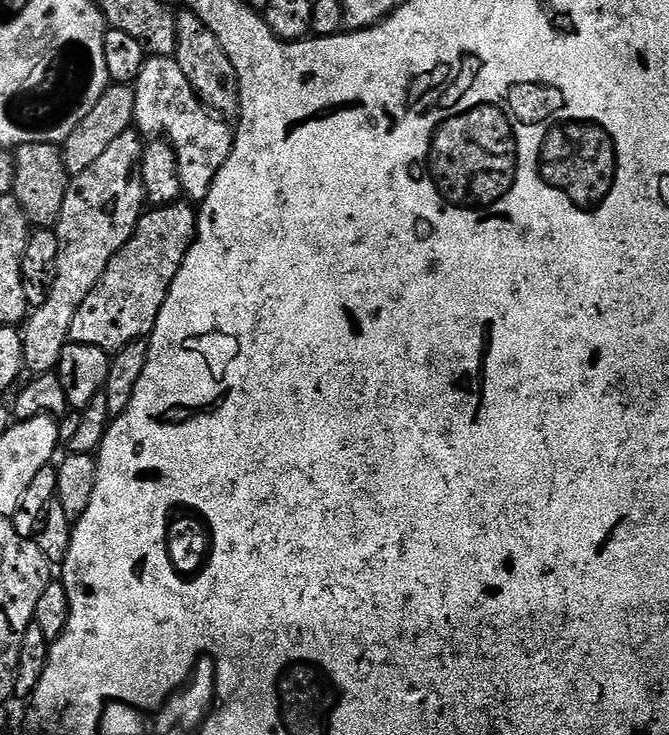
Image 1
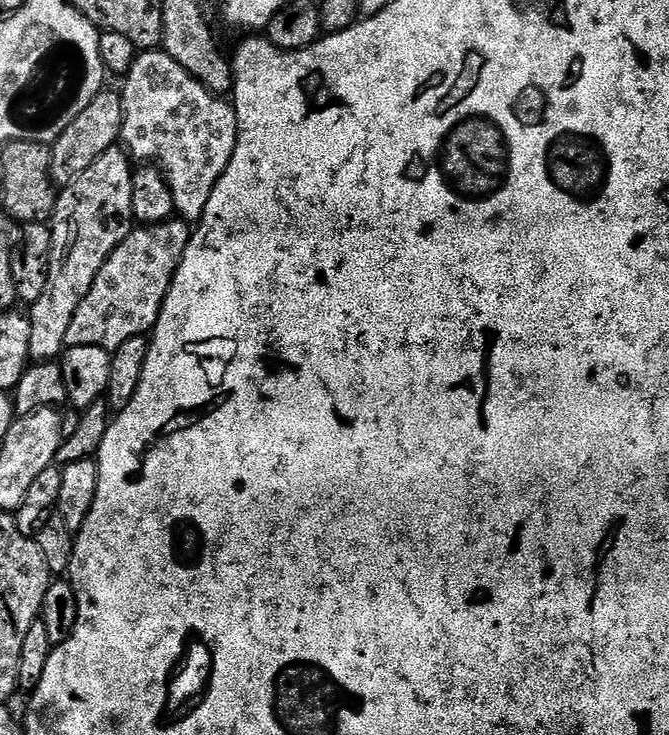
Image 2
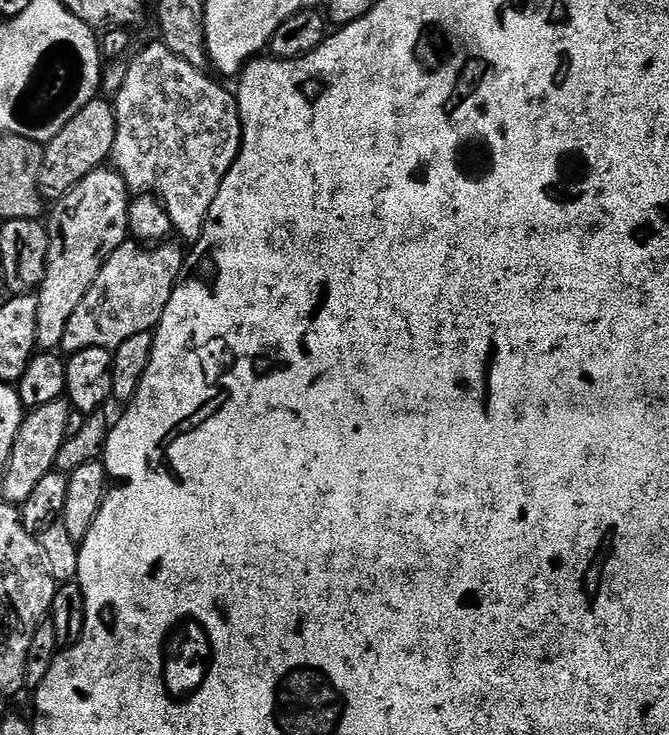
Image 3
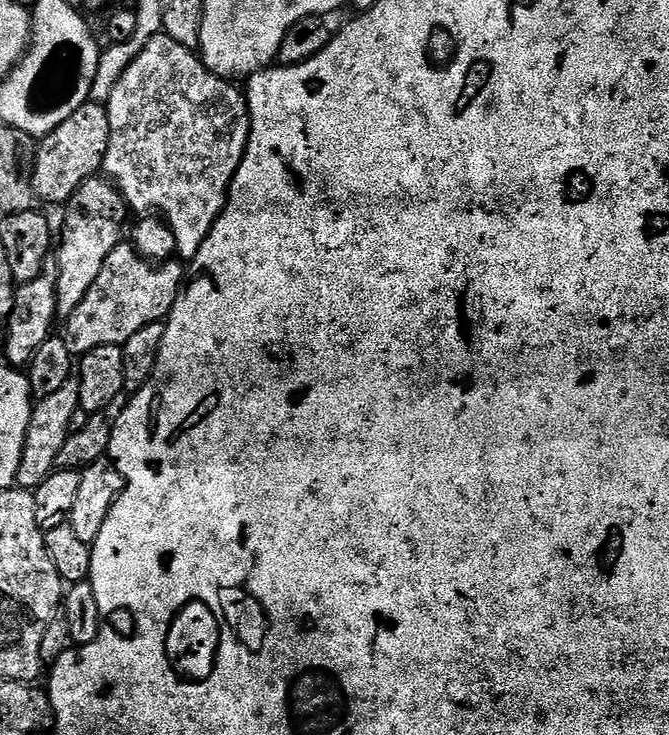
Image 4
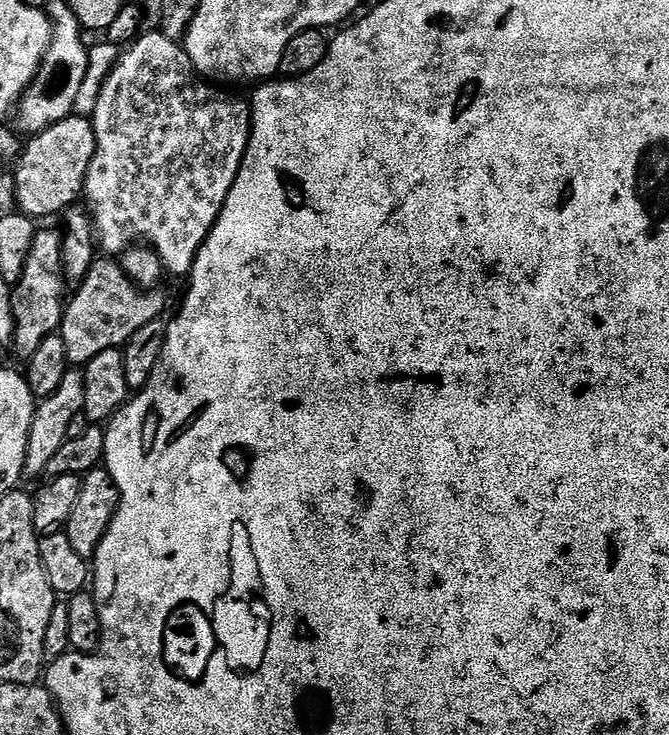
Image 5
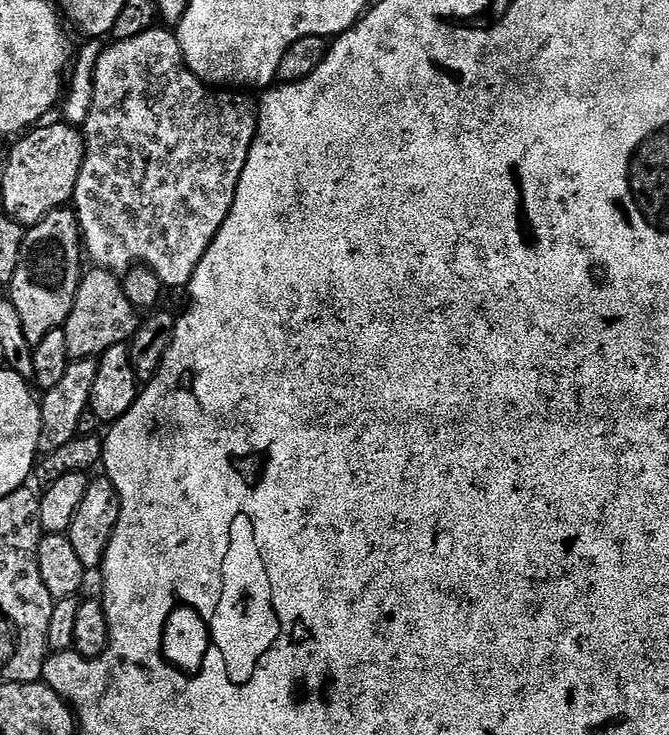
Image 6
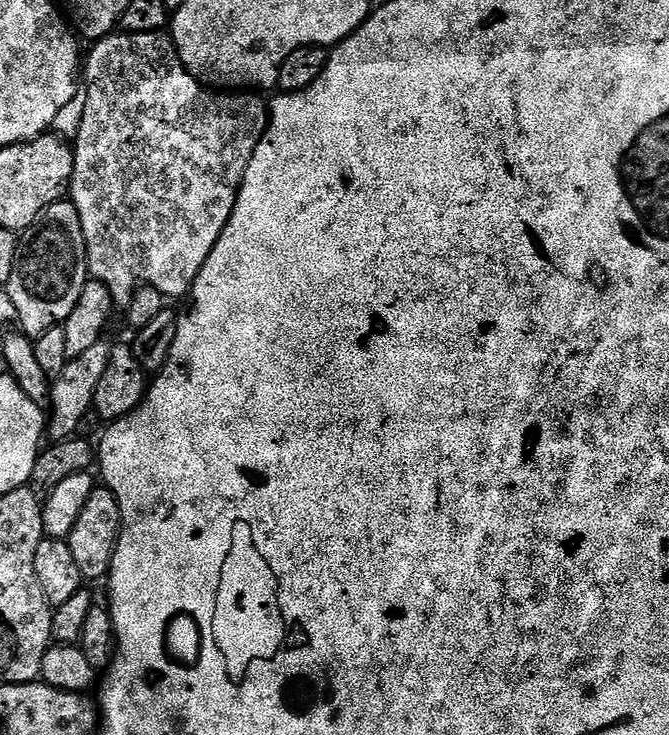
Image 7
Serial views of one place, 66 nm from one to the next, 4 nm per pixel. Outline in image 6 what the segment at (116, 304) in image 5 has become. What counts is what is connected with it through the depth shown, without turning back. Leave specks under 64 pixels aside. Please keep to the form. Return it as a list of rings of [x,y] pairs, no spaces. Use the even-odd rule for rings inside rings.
[[[104,268],[89,269],[81,275],[74,306],[63,327],[66,350],[72,360],[91,360],[110,350],[110,346],[128,344],[142,323],[136,308],[126,298],[121,277]]]

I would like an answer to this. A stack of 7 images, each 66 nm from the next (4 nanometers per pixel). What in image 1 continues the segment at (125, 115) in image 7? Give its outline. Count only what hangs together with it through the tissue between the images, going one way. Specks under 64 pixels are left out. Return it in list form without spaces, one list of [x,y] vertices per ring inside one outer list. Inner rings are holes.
[[[148,56],[134,87],[134,124],[141,137],[160,138],[166,134],[176,150],[183,195],[192,202],[204,201],[206,194],[210,194],[210,186],[218,170],[222,170],[226,158],[230,158],[232,153],[233,125],[208,111],[171,56]]]

